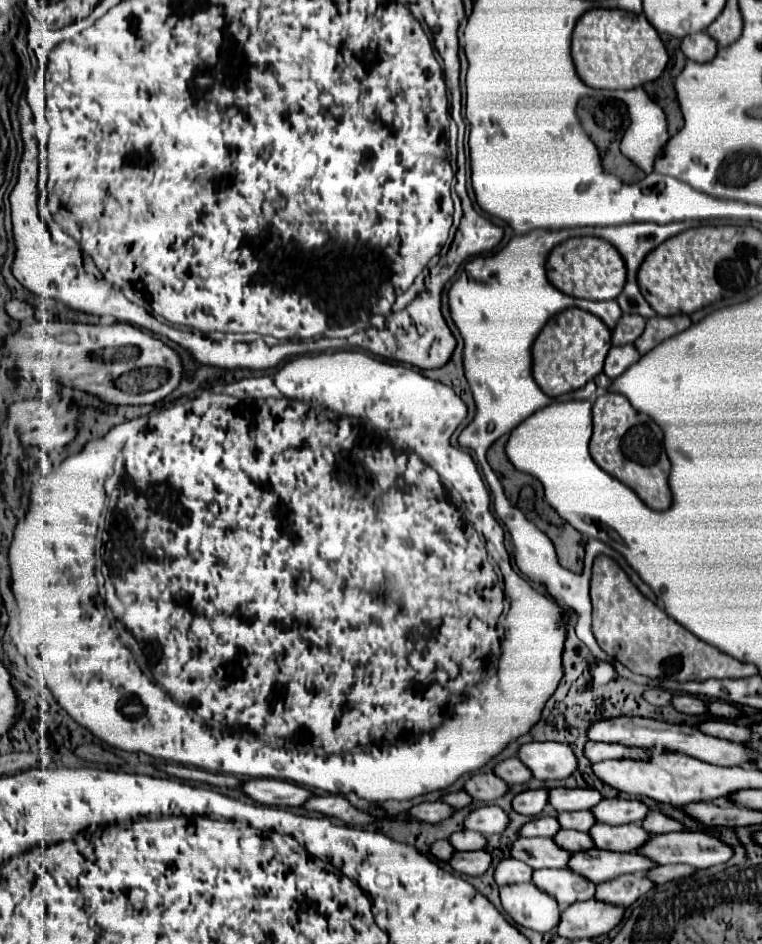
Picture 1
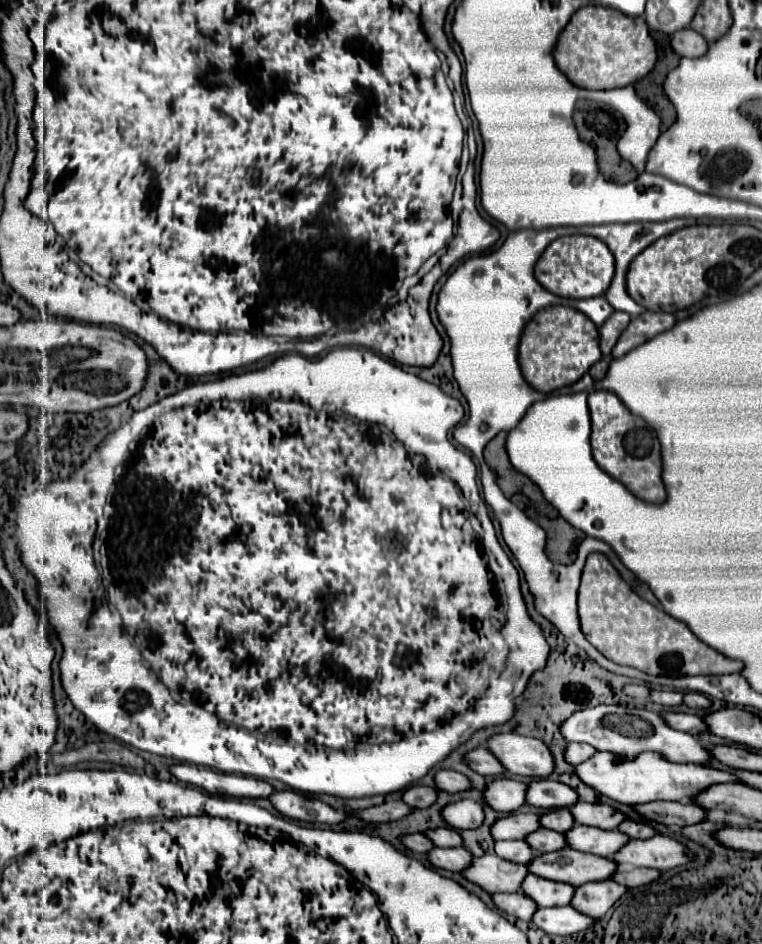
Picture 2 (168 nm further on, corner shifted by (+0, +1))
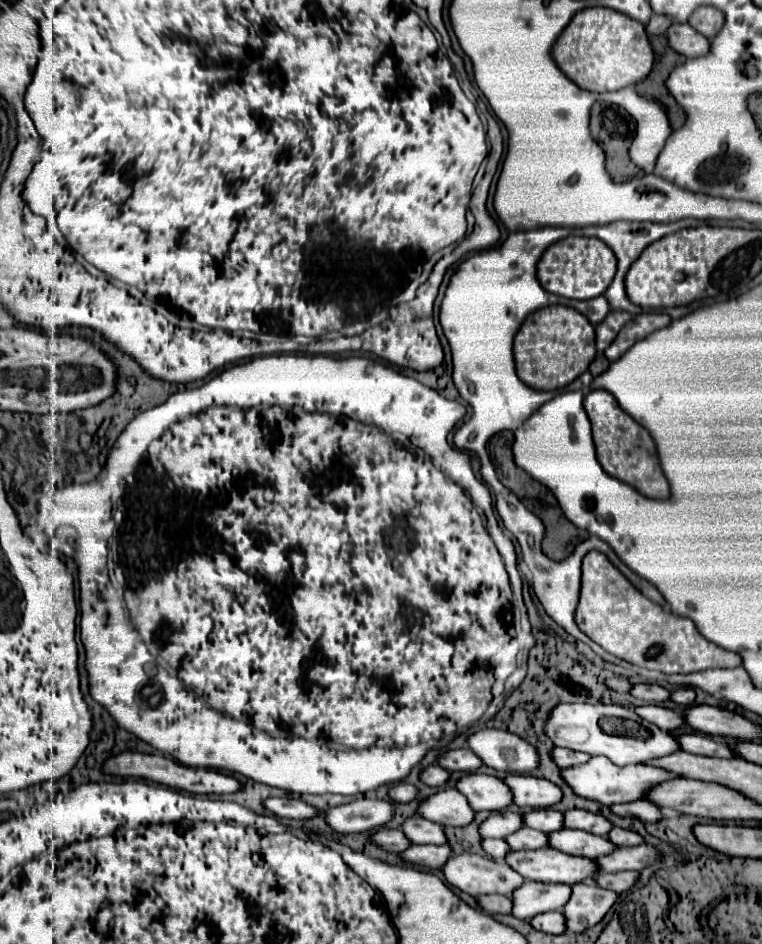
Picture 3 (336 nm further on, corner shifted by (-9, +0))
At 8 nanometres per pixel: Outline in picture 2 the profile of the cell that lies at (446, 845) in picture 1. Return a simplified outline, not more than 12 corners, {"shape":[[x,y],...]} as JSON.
{"shape":[[421,833],[401,835],[403,843],[413,853],[427,853],[433,847]]}

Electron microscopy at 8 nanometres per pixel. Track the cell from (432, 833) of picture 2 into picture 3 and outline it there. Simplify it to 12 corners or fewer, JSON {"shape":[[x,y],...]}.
{"shape":[[412,816],[402,826],[412,844],[446,844],[438,824]]}

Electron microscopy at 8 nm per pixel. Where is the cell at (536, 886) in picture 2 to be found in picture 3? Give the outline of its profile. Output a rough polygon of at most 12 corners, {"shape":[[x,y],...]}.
{"shape":[[526,880],[512,894],[512,914],[530,920],[562,910],[572,888]]}

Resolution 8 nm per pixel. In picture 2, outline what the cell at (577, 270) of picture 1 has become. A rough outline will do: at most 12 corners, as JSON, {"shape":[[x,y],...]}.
{"shape":[[587,235],[555,239],[535,279],[569,299],[609,287],[615,259]]}

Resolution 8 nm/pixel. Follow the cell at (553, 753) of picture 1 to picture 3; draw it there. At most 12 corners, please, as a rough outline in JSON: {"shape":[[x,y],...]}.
{"shape":[[478,730],[468,746],[486,766],[530,774],[538,748],[508,730]]}

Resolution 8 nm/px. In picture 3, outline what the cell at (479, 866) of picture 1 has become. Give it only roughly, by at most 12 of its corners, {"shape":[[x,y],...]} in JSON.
{"shape":[[410,846],[402,854],[416,866],[442,868],[452,856],[444,846]]}

